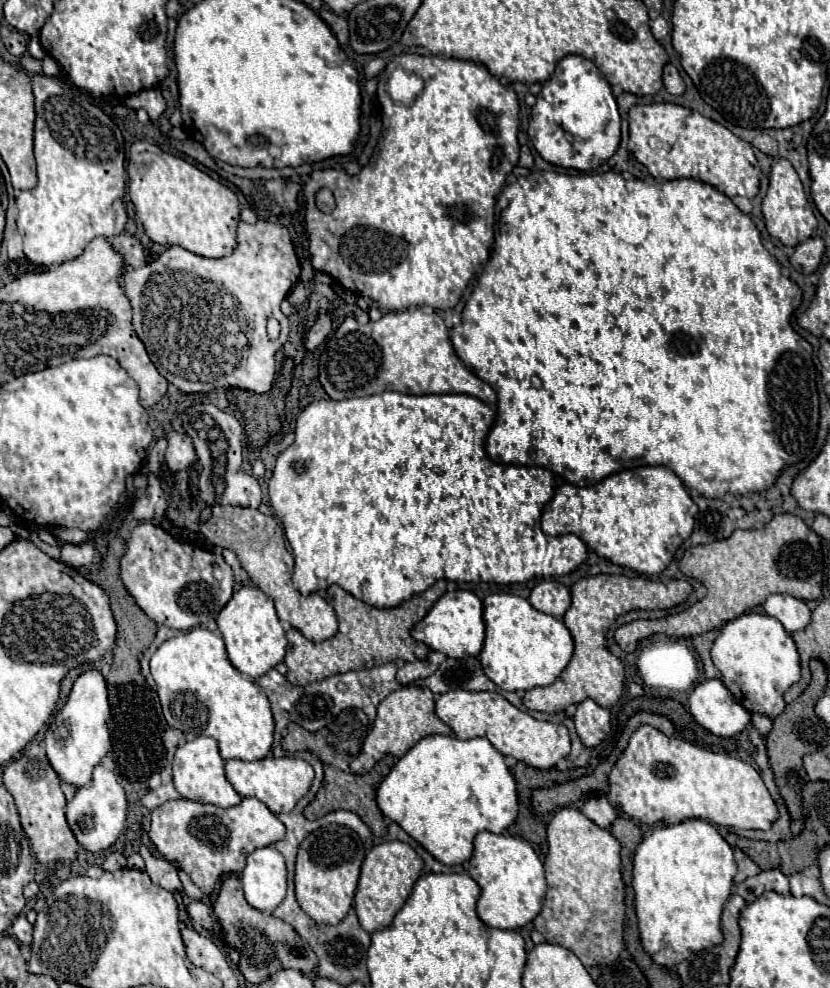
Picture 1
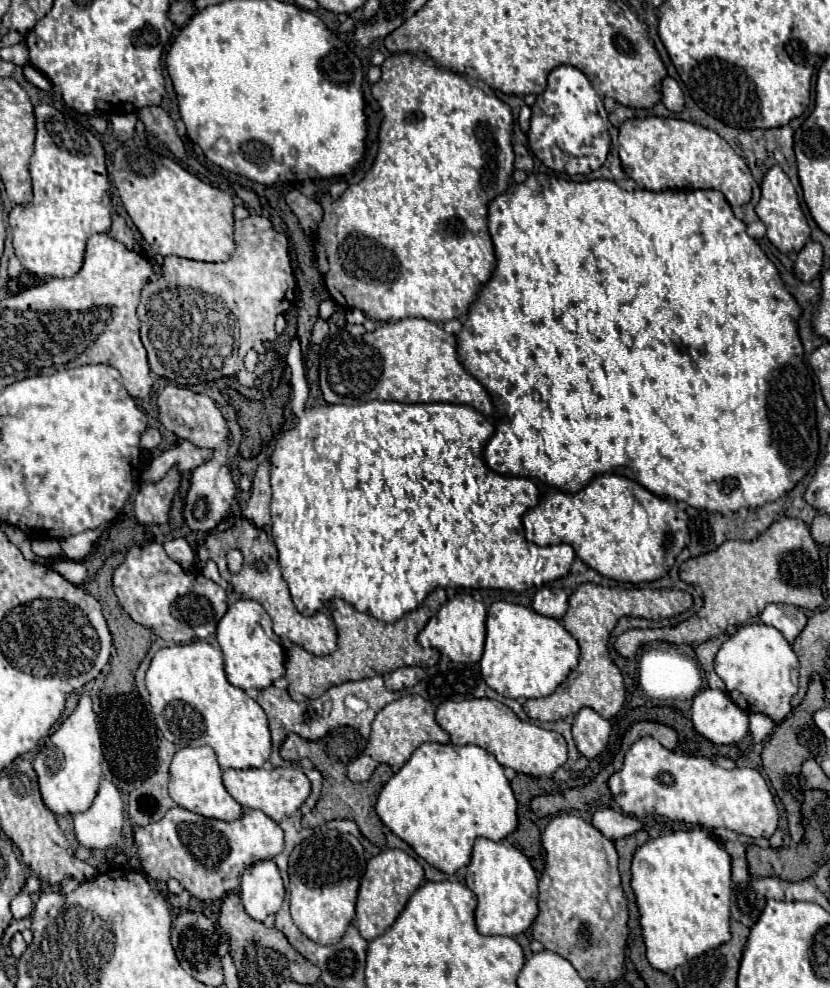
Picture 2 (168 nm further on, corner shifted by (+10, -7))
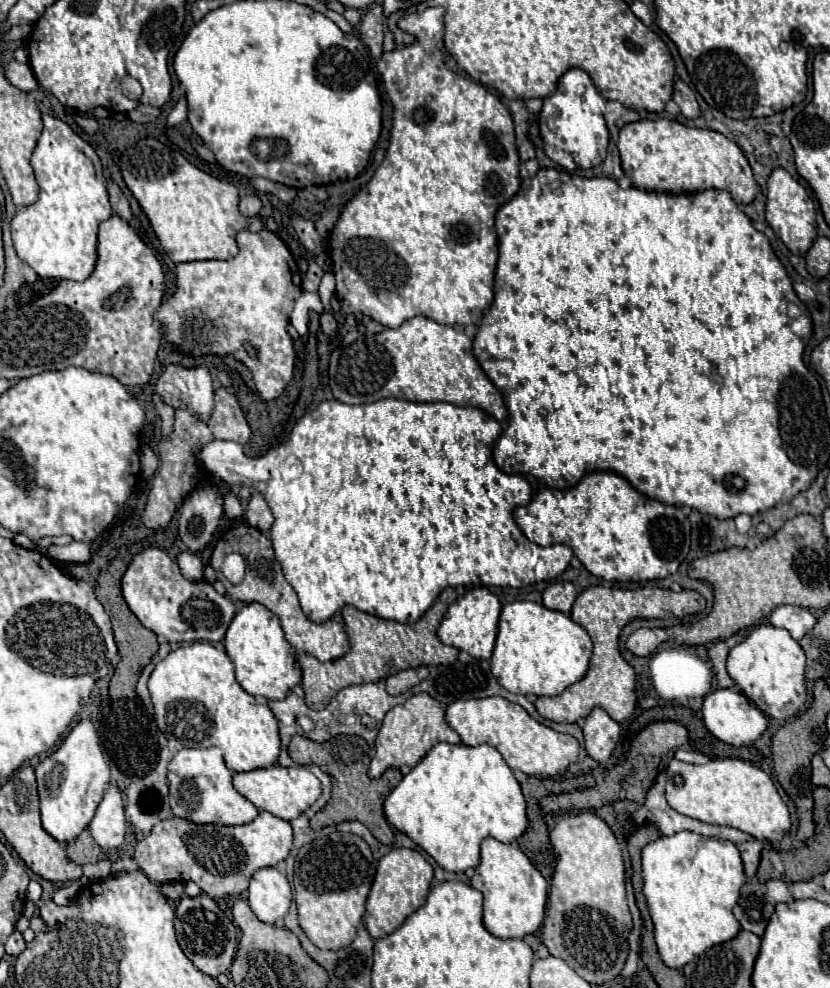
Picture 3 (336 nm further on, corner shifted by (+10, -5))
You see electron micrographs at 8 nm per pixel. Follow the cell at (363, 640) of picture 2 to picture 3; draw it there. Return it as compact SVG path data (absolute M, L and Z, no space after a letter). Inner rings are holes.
M445 588L439 594L439 598L435 600L435 604L417 622L411 622L411 624L383 620L373 614L361 612L353 606L345 606L341 610L341 616L345 622L345 632L349 636L349 652L331 662L319 662L317 658L313 658L309 654L297 656L297 662L303 670L301 688L305 690L305 704L311 706L313 710L323 710L329 704L329 700L345 686L377 682L381 678L387 678L389 674L395 674L395 672L407 670L407 668L441 666L441 664L455 662L459 650L453 646L441 644L437 638L439 622L445 614L447 606L455 600L457 600L455 590ZM439 610L441 610L441 616L439 616Z

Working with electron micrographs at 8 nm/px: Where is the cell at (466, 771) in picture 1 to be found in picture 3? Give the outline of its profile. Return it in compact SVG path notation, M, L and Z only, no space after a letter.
M435 744L391 790L383 806L387 822L407 834L447 872L475 868L483 838L491 836L507 844L527 828L525 798L519 782L501 754L489 744Z

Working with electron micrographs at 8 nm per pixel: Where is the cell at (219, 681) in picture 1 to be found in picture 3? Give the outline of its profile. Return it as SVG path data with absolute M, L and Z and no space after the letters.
M193 642L169 652L149 676L149 692L155 706L155 720L159 730L167 738L177 738L185 748L219 748L223 750L225 764L231 772L249 772L257 768L269 768L279 756L279 732L277 718L267 704L259 704L247 694L235 680L233 662L227 652L211 642Z

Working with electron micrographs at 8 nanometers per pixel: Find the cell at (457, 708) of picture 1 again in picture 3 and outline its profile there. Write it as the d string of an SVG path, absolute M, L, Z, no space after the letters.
M501 696L455 700L445 710L445 722L461 736L463 744L489 744L499 750L509 768L517 768L529 776L559 776L571 762L577 760L579 754L579 742L573 736L559 734L545 724L539 724L519 704L513 704Z

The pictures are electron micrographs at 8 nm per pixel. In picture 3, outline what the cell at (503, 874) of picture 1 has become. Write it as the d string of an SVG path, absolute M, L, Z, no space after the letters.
M485 838L481 842L481 864L475 868L471 878L471 886L483 894L483 926L489 934L497 938L523 938L525 934L533 934L545 916L547 902L547 880L543 874L531 864L531 860L521 852L517 844L503 844L495 838Z

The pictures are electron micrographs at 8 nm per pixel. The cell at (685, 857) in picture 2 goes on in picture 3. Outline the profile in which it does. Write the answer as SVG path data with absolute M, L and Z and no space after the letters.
M677 832L649 842L641 854L643 894L655 926L655 944L663 964L681 970L711 946L729 942L739 932L733 906L745 882L743 862L733 842L695 832Z

